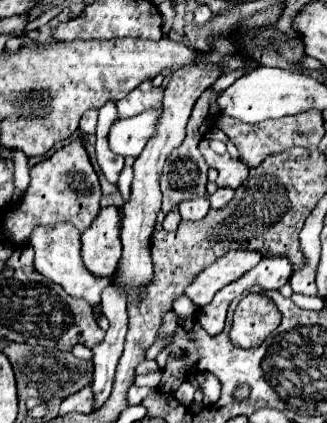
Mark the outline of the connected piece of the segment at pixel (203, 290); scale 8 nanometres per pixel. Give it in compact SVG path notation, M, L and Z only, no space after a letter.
M245 250L227 252L221 260L217 260L215 264L211 264L203 272L199 272L199 276L195 276L191 286L187 286L187 290L185 290L185 296L197 308L203 308L205 304L209 304L213 300L213 296L223 286L241 278L259 260L261 260L261 256L257 256L257 252L245 252Z

